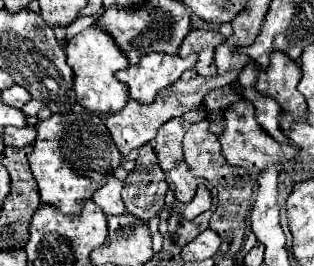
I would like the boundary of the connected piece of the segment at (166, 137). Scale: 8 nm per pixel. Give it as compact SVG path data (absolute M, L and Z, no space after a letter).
M200 106L194 112L188 112L184 118L172 118L158 130L158 136L152 142L158 164L164 170L166 182L174 190L178 202L190 202L200 184L204 184L216 198L216 192L208 182L202 182L192 176L192 172L186 166L184 156L182 156L182 138L186 134L186 130L194 122L200 122L204 118L204 112L200 112L200 110L204 110L204 106Z

